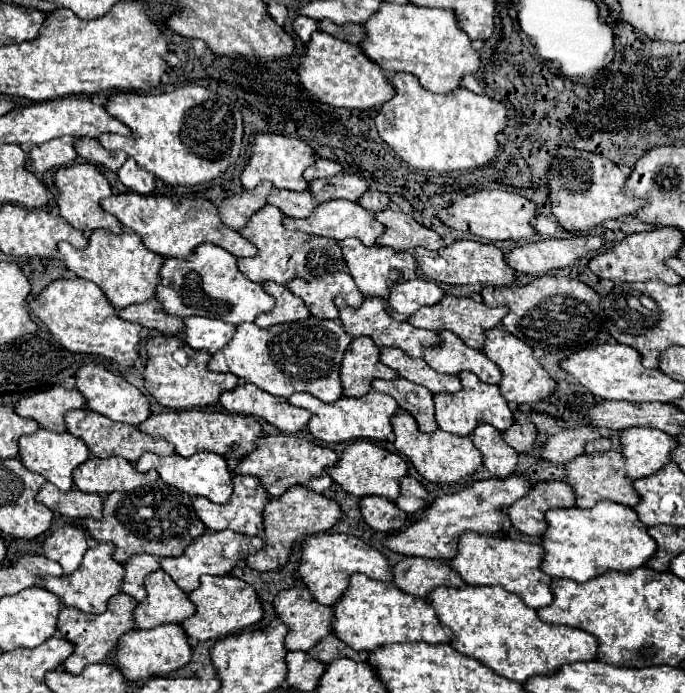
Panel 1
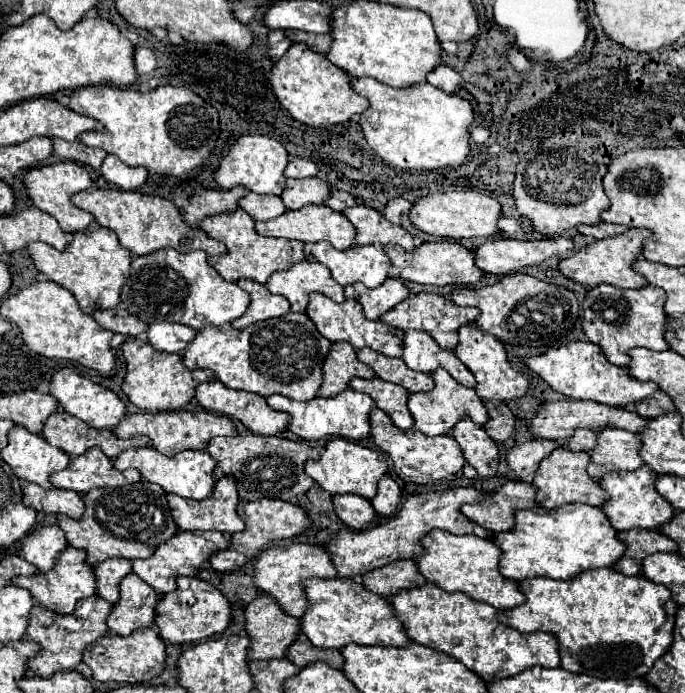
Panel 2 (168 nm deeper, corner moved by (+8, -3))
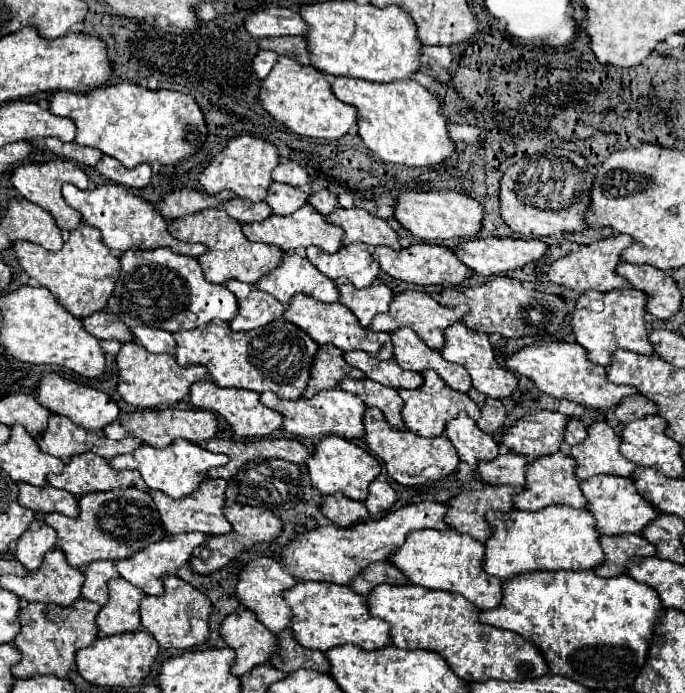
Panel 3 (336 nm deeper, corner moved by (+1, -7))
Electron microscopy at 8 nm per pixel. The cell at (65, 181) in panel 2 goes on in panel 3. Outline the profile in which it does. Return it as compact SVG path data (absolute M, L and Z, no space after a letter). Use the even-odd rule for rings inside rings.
M54 159L54 161L46 161L46 163L22 163L22 165L18 165L12 171L10 181L12 181L12 185L16 187L16 191L24 199L28 199L30 203L34 203L34 205L42 207L44 211L48 211L54 217L54 221L56 221L56 225L60 229L72 231L74 227L80 225L80 221L82 221L80 213L76 213L74 209L70 209L66 205L66 201L62 197L62 191L60 191L62 183L66 183L66 181L74 183L81 190L86 190L86 187L88 187L88 177L72 161L68 161L68 159Z

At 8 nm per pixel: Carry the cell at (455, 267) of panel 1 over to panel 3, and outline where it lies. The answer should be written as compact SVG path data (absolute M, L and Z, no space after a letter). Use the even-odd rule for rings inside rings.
M422 243L422 245L410 245L400 251L392 251L388 247L376 247L370 253L386 275L406 281L406 283L414 283L414 285L460 285L470 271L462 261L456 259L452 249L446 249L440 245Z

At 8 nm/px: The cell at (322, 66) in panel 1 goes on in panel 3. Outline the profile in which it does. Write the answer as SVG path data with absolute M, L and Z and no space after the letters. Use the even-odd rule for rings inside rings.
M278 57L274 69L262 81L258 95L266 113L270 113L278 123L294 131L302 137L314 139L340 139L348 133L352 125L356 125L356 111L352 105L338 101L326 81L324 73L314 67L302 67L288 57Z

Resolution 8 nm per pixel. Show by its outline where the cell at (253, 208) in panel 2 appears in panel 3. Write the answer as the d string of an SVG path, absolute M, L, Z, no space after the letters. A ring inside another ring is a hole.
M228 199L222 203L222 209L240 223L264 221L266 217L272 215L270 207L264 201L254 203L254 201L246 201L246 199Z

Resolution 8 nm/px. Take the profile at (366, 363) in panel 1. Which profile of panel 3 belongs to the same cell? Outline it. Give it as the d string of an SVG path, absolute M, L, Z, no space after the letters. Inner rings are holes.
M320 345L314 365L310 367L310 385L306 385L306 393L302 393L302 397L312 397L322 389L334 389L344 377L366 378L362 371L344 361L340 349L334 345Z

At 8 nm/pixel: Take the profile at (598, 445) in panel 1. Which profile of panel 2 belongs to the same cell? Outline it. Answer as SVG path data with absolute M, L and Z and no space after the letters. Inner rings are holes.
M577 429L575 435L569 439L567 447L571 451L591 451L595 447L595 441L597 441L597 435L589 429Z

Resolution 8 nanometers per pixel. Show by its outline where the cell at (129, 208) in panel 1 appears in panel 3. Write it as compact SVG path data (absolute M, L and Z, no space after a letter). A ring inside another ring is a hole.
M64 183L62 185L62 197L72 209L76 209L82 215L82 219L88 225L92 225L100 231L100 239L114 253L124 253L126 249L136 249L136 247L138 249L168 247L174 253L190 255L190 257L198 257L198 255L206 253L206 245L200 245L200 243L192 245L192 243L182 243L182 241L174 239L168 233L168 221L148 201L132 195L126 187L102 185L96 189L80 191L72 183Z

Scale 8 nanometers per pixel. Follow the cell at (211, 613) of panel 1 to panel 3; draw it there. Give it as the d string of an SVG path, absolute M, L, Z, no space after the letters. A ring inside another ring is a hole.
M166 575L162 577L162 583L166 585L164 593L160 597L144 597L140 603L140 615L142 615L142 627L158 641L164 649L190 649L196 645L202 645L208 637L208 617L212 611L212 603L206 595L202 595L198 589L194 589L190 583Z

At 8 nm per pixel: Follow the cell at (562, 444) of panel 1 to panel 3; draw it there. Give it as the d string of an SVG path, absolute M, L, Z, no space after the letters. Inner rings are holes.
M516 453L498 455L494 461L478 461L476 477L488 485L524 485L528 459Z

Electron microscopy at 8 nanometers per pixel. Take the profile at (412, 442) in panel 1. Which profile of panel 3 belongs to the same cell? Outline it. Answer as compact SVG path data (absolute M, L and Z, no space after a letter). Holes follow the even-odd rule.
M366 409L364 411L364 429L366 429L366 443L368 447L384 461L388 475L402 485L418 485L424 481L442 479L456 471L456 465L460 463L456 449L448 437L420 437L412 431L394 429L386 423L384 415L378 409Z

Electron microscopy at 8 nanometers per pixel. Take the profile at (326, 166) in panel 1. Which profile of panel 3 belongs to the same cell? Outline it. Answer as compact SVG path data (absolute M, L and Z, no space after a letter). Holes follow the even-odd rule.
M292 161L278 163L278 167L274 167L272 175L274 175L276 183L284 183L290 187L304 187L310 183L306 169L302 169L298 163L292 163Z

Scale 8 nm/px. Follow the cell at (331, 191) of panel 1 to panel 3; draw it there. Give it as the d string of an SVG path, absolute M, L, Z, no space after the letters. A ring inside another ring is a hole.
M274 183L270 185L270 193L266 195L264 203L270 205L272 215L290 215L306 203L306 193L298 187Z

